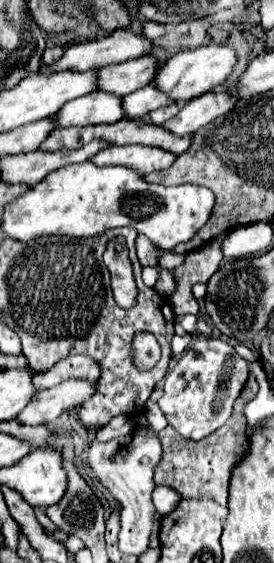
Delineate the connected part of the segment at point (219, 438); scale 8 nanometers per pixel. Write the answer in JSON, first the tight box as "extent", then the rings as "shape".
{"extent":[154,375,258,505],"shape":[[[250,375],[248,383],[244,385],[244,391],[240,393],[240,397],[234,403],[234,411],[232,411],[232,417],[228,419],[228,423],[224,423],[224,427],[220,427],[218,431],[214,431],[212,435],[208,435],[200,441],[186,441],[178,433],[174,433],[170,427],[162,429],[158,433],[160,443],[162,443],[162,459],[154,471],[156,485],[168,485],[168,487],[176,489],[184,499],[208,497],[220,505],[226,505],[230,471],[238,463],[238,459],[246,447],[248,423],[246,423],[242,409],[248,401],[252,401],[256,397],[256,393],[258,393],[258,381],[254,379],[254,375]]]}

